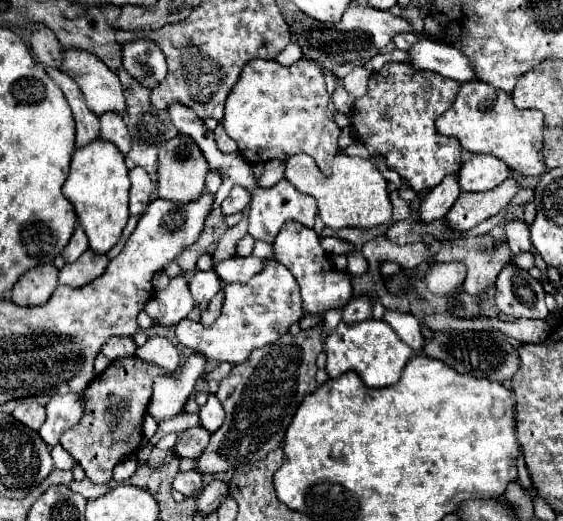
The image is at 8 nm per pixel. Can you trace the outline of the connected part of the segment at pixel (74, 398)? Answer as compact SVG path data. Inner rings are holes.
M81 393L53 395L47 403L47 419L39 429L39 435L47 445L59 445L59 437L77 425L83 417Z

